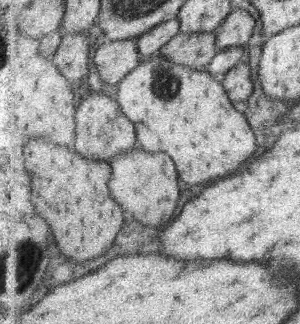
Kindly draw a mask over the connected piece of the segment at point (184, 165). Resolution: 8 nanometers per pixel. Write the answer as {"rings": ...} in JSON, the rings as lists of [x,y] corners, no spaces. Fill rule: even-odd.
{"rings":[[[157,51],[148,59],[141,60],[140,65],[134,68],[119,83],[117,92],[119,92],[119,104],[121,108],[131,120],[135,120],[135,126],[137,126],[137,130],[139,130],[139,142],[141,142],[141,146],[143,146],[147,152],[167,152],[167,154],[177,162],[177,168],[179,168],[181,178],[183,178],[185,182],[189,182],[189,184],[201,184],[201,182],[207,182],[207,180],[213,180],[213,178],[223,178],[223,176],[233,174],[233,172],[235,172],[237,168],[241,168],[241,166],[255,154],[255,150],[257,150],[257,138],[255,138],[255,134],[253,134],[253,130],[251,130],[248,118],[233,106],[232,98],[227,94],[223,82],[219,82],[208,70],[195,70],[184,64],[173,62],[161,54],[160,51]]]}

